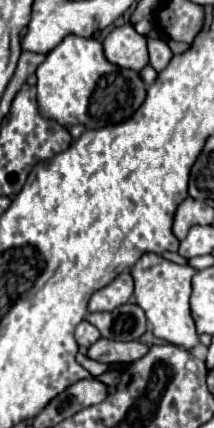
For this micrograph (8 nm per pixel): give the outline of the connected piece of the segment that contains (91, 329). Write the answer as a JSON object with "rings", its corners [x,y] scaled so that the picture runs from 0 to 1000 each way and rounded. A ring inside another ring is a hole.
{"rings":[[[379,750],[379,755],[360,759],[360,769],[350,769],[350,792],[360,792],[360,801],[388,806],[388,811],[435,806],[463,787],[472,787],[472,778],[463,778],[453,764],[425,759],[416,750]]]}

